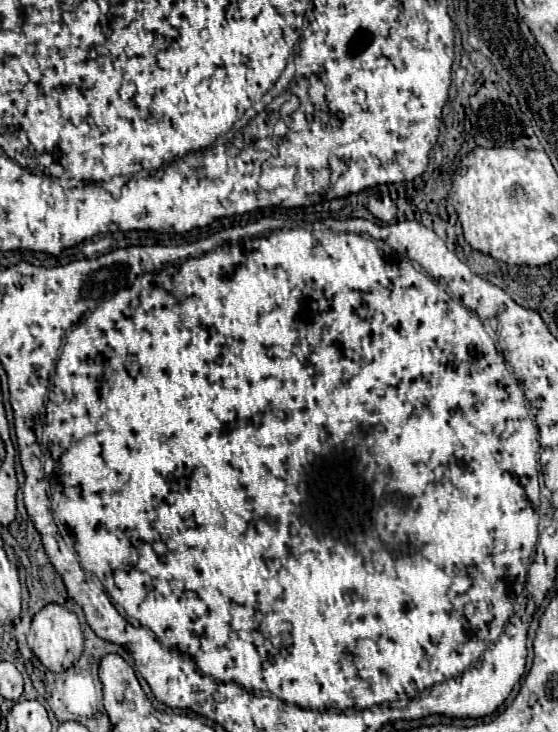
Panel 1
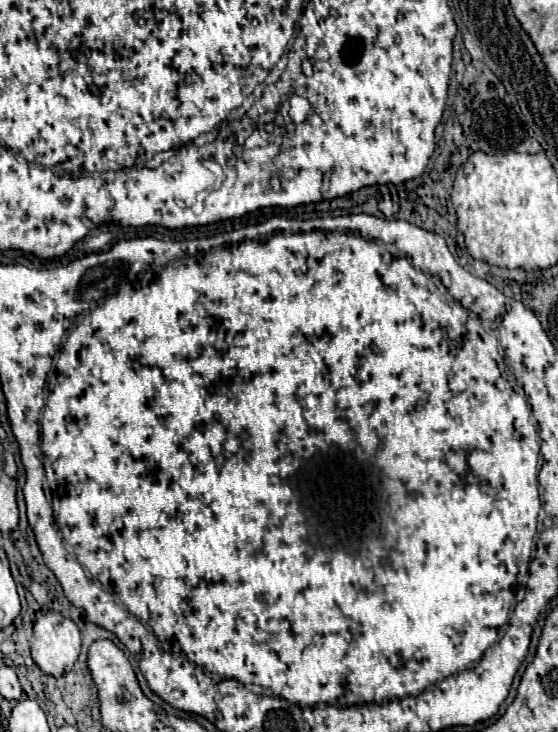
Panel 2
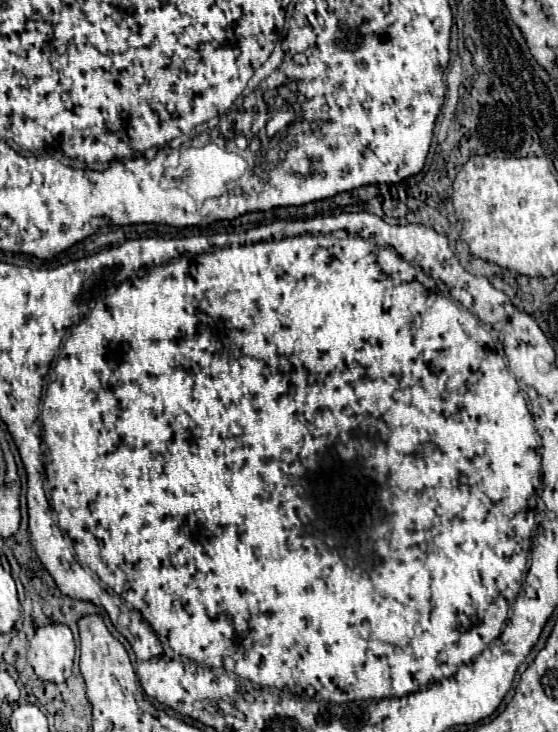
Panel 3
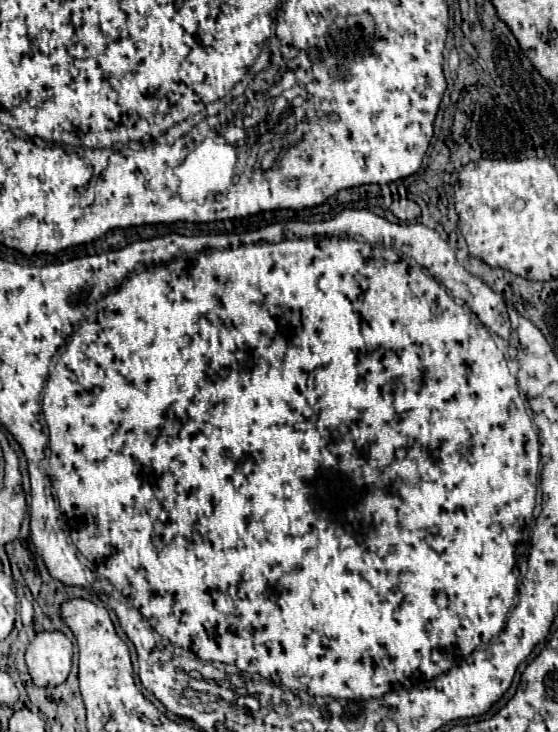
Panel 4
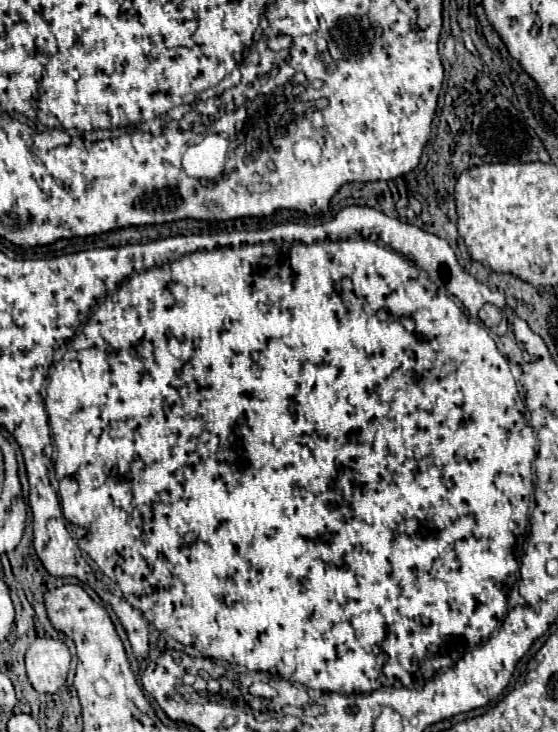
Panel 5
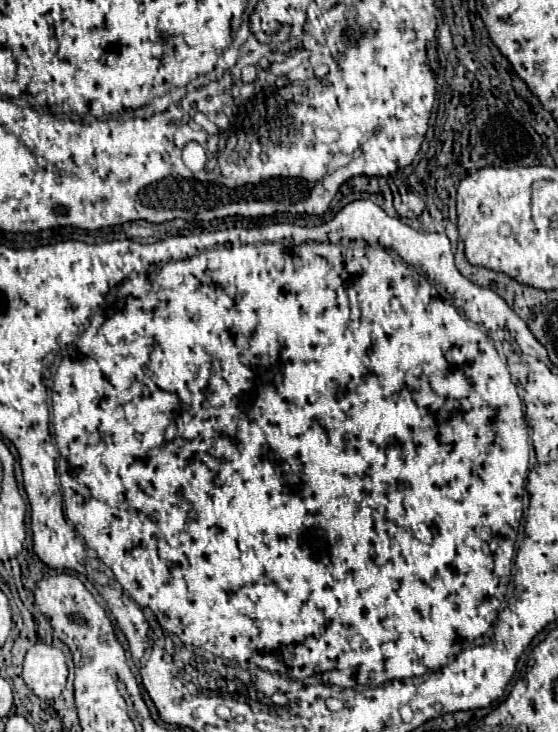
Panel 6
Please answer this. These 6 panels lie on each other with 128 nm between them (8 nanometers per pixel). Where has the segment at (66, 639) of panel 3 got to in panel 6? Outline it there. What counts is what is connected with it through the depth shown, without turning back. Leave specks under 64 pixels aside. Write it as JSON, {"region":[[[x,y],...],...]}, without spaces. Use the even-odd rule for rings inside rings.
{"region":[[[44,642],[34,644],[24,658],[22,678],[38,698],[42,700],[58,698],[68,678],[64,652]]]}

